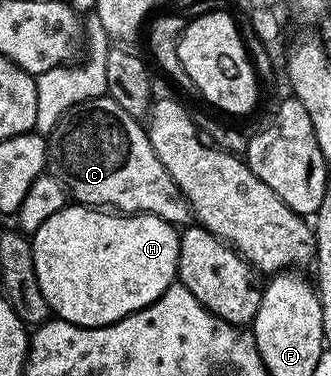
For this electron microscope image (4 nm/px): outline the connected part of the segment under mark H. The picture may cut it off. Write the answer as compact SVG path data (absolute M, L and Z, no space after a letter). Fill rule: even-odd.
M69 203L65 205L62 211L50 215L50 219L46 219L46 223L42 223L42 227L38 227L38 231L31 234L30 240L34 251L34 271L38 275L38 287L42 287L42 295L46 295L49 310L59 320L68 321L72 325L81 325L84 329L97 329L103 325L112 325L115 321L128 317L131 313L145 309L150 303L158 300L177 280L176 268L178 267L178 251L180 250L180 233L177 226L172 225L169 221L163 221L153 213L133 213L129 215L119 211L105 211L103 208L91 205Z

